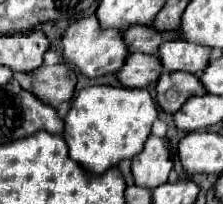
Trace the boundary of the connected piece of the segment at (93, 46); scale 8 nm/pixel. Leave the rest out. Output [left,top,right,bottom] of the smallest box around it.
[60,16,128,78]

